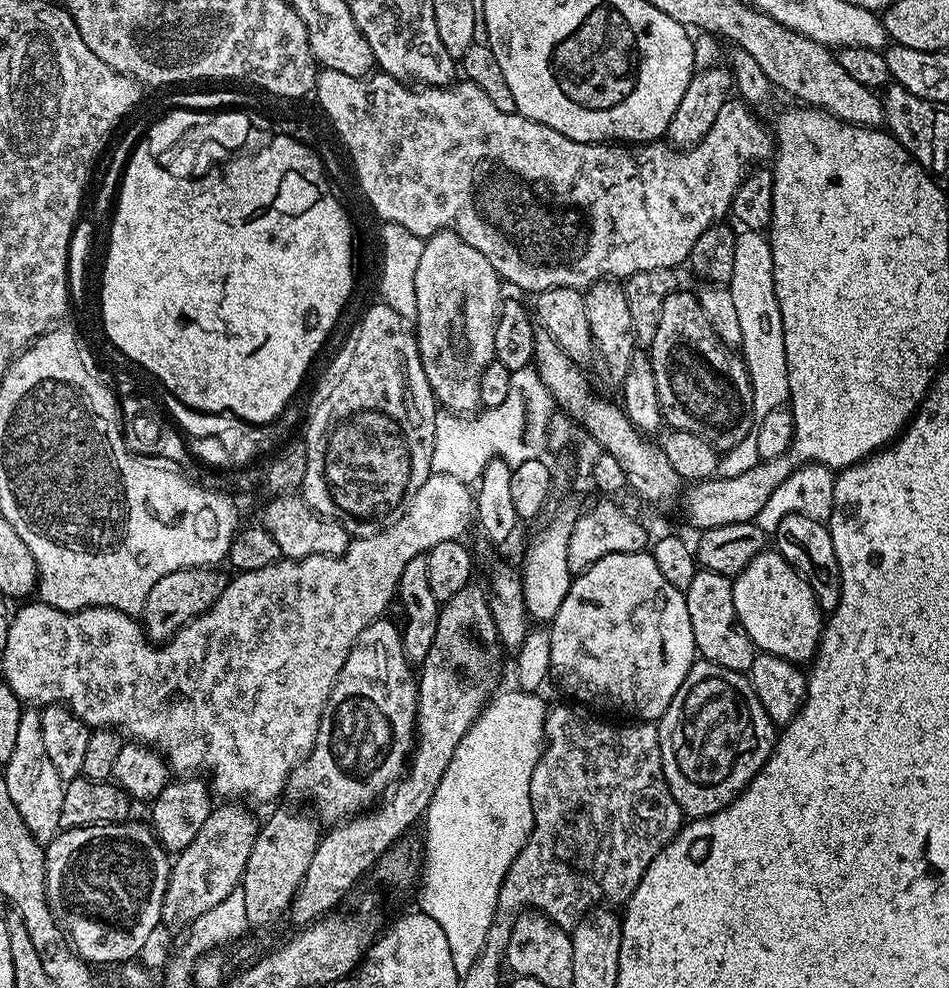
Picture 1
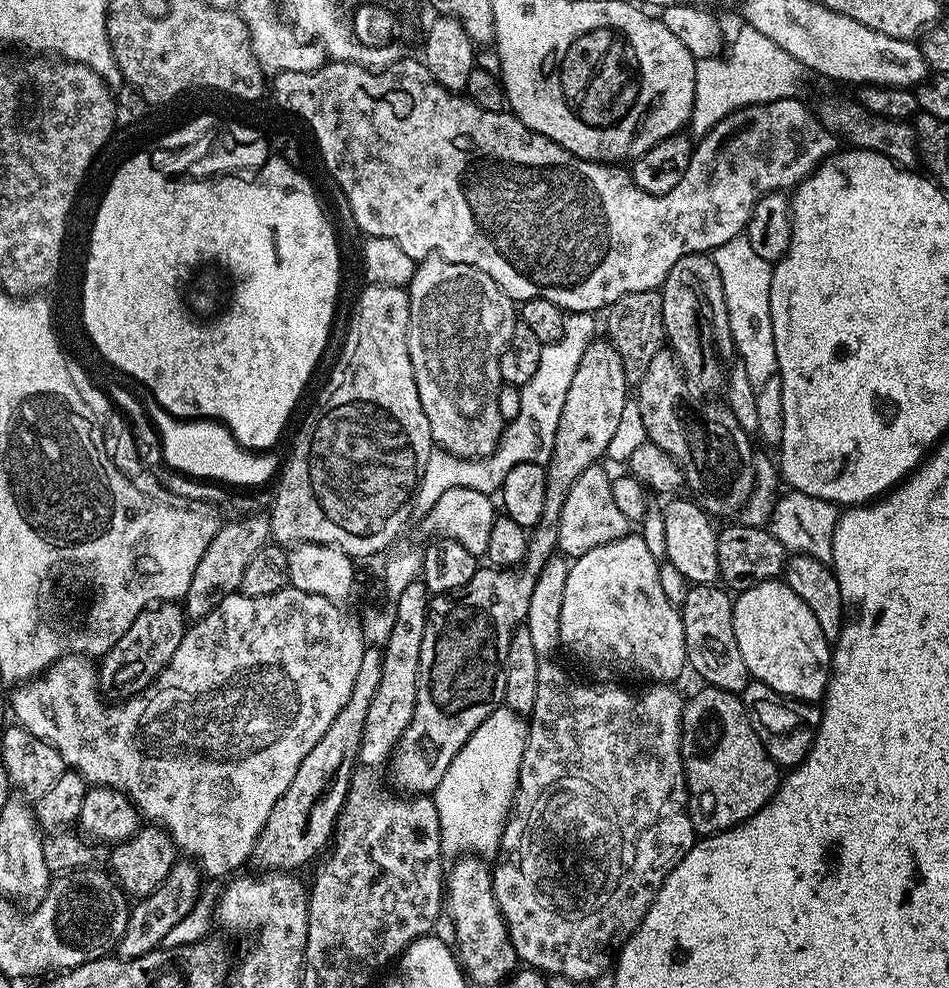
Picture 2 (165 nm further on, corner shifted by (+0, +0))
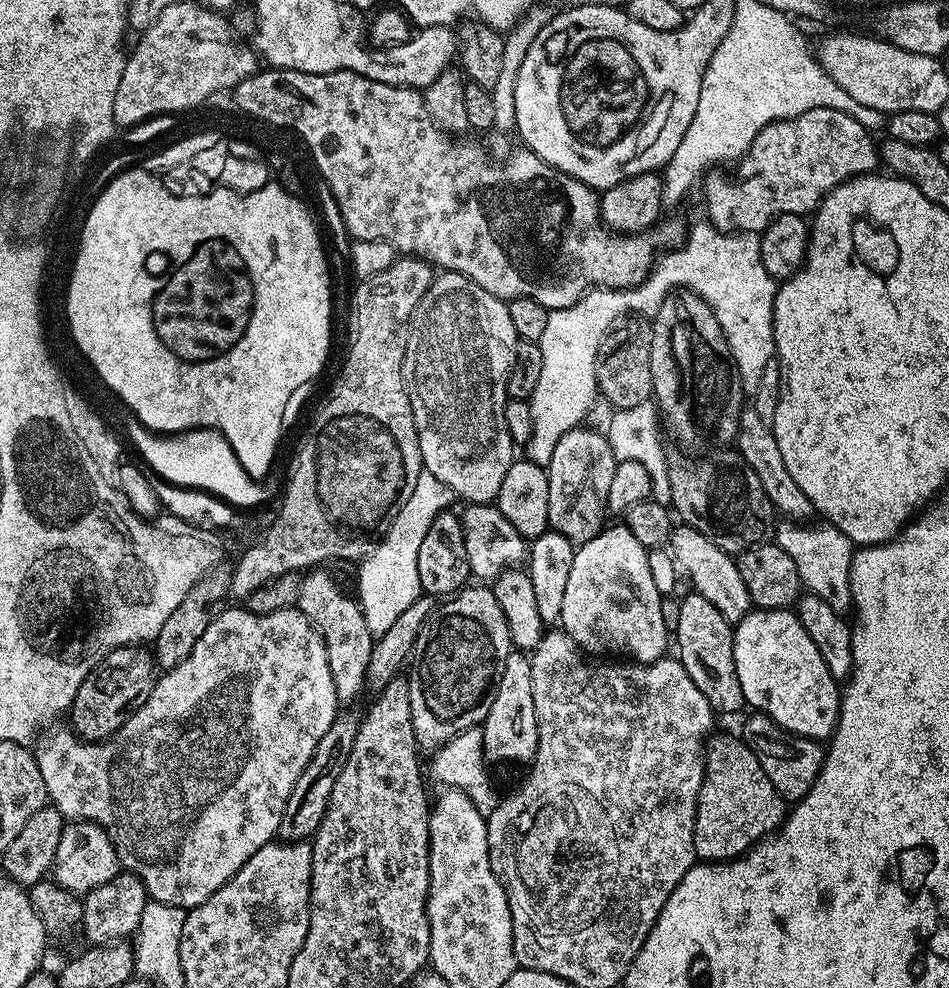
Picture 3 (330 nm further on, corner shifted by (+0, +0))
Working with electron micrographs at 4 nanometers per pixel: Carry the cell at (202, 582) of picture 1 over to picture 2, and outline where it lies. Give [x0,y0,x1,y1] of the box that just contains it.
[98,602,186,702]

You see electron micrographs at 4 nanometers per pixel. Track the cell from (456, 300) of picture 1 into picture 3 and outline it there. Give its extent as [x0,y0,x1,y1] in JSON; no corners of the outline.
[404,270,517,505]

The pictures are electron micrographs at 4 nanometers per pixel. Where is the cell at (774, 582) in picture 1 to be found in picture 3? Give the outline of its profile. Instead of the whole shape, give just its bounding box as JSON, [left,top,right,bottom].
[732,608,842,742]

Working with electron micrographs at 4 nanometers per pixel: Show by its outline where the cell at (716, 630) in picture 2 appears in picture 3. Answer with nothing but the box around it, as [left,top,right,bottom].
[674,590,745,713]

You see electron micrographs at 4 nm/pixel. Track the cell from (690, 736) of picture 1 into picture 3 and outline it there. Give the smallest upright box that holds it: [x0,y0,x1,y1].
[694,736,786,862]

